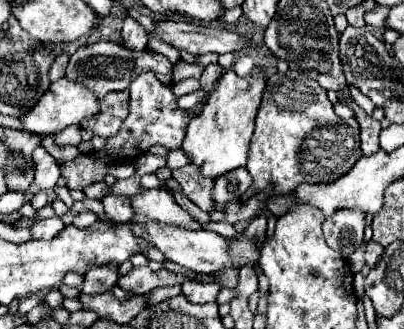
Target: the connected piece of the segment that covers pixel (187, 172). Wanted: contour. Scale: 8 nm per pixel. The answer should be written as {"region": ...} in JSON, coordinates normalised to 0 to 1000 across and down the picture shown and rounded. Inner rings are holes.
{"region":[[[473,495],[448,508],[448,514],[428,514],[428,538],[443,550],[443,562],[453,568],[453,587],[502,641],[520,647],[537,629],[537,617],[522,599],[522,574],[527,574],[527,544],[502,538],[498,520],[488,520],[488,508],[478,508]]]}

